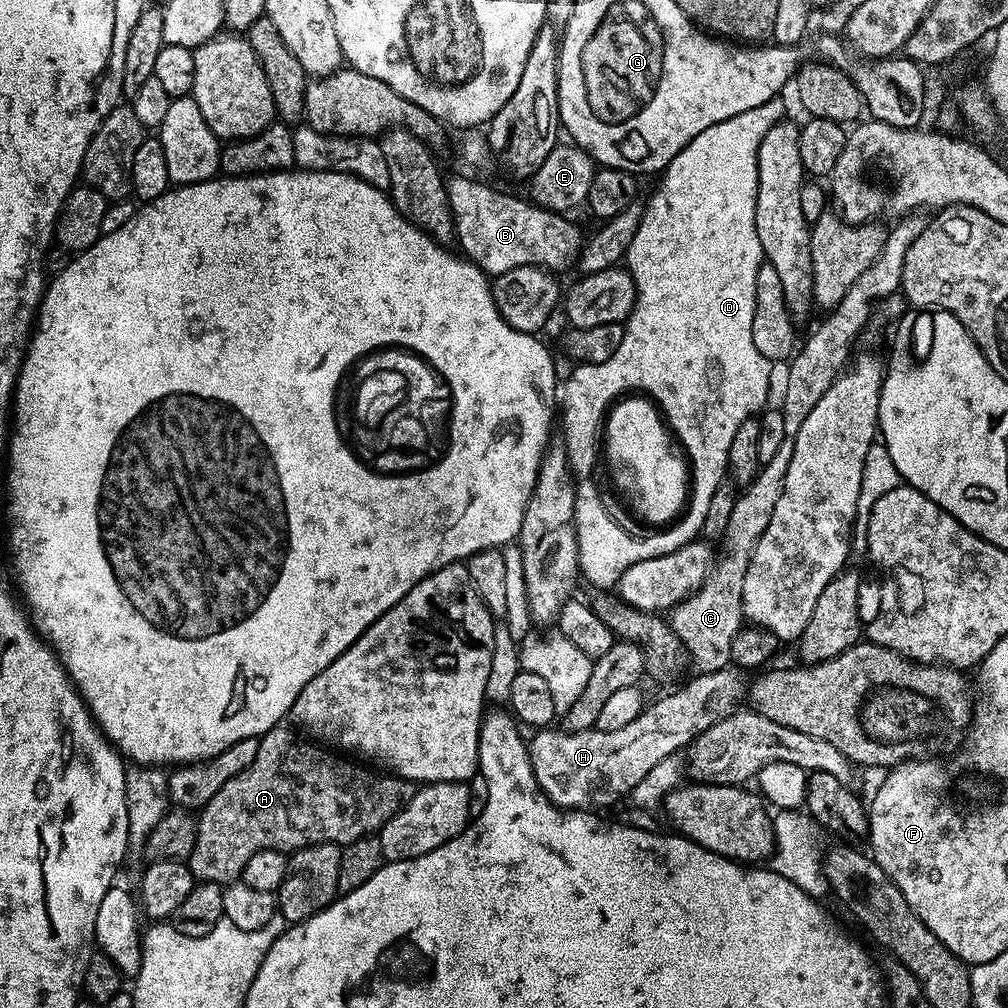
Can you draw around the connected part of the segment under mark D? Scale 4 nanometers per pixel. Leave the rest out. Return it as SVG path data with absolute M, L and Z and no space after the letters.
M777 98L762 106L754 106L754 110L746 110L734 118L711 124L669 162L659 177L661 180L656 193L644 204L638 234L634 234L634 242L630 242L628 247L626 267L636 287L636 301L624 324L622 342L618 350L614 350L614 354L606 358L606 362L573 367L576 369L569 374L568 381L565 384L563 381L562 439L568 447L568 460L572 463L572 474L576 478L576 537L580 551L580 569L583 579L597 584L597 589L611 589L630 566L655 556L670 554L684 544L693 543L701 535L700 527L706 518L706 510L710 507L710 498L714 498L714 490L718 490L718 486L725 479L730 442L734 442L738 426L753 419L769 403L768 387L772 384L774 364L773 361L762 358L762 354L758 354L752 333L758 270L761 264L765 263L762 242L758 242L754 214L758 198L758 150L762 146L762 138L766 138L766 130L770 130L770 126L774 126L779 120L785 119L786 112L782 101L783 99Z

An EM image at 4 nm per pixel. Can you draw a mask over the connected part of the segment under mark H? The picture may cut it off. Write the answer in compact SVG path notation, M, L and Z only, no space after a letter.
M735 666L716 670L714 673L693 675L693 680L682 688L658 697L653 704L651 701L641 710L638 718L634 718L630 726L622 726L622 730L603 732L594 727L585 732L555 732L555 727L549 726L537 731L533 735L536 737L528 744L528 761L532 763L534 778L541 792L561 810L604 810L600 808L610 807L623 796L625 799L638 786L638 782L642 782L642 778L646 778L646 774L650 774L650 770L654 770L654 766L662 762L662 758L677 755L681 750L687 749L715 720L721 720L741 707L746 696L744 676L745 673Z

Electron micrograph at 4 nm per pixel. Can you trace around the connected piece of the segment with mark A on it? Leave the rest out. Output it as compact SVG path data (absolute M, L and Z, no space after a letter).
M277 726L259 737L260 745L254 762L250 762L242 774L234 774L234 778L230 778L230 782L226 782L226 786L222 786L222 790L218 790L218 794L214 794L214 798L199 809L194 850L190 850L186 861L198 882L224 886L235 881L243 873L246 862L250 862L258 850L276 848L279 852L291 854L306 846L343 846L363 836L379 833L380 827L390 822L397 810L410 802L413 781L401 780L395 774L379 776L360 764L351 764L335 756L332 753L335 751L305 738L299 731L284 727Z

